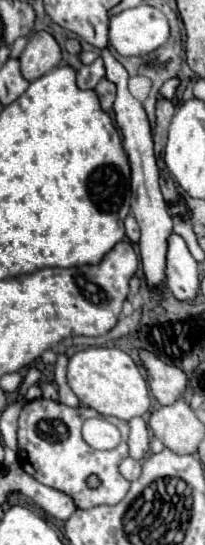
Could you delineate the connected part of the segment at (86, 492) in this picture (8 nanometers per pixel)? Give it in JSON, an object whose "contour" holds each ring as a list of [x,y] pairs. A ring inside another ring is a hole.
{"contour":[[[38,398],[38,400],[28,402],[22,408],[20,422],[18,422],[18,460],[22,462],[22,468],[32,478],[42,482],[44,486],[50,486],[50,488],[56,488],[56,490],[68,494],[76,502],[78,508],[94,508],[100,504],[118,504],[130,488],[130,482],[118,472],[120,460],[128,456],[128,446],[126,446],[128,424],[124,420],[114,418],[112,422],[122,432],[120,446],[114,450],[94,450],[84,442],[82,432],[80,432],[84,420],[88,420],[92,416],[100,416],[100,414],[86,406],[70,408],[60,402]],[[90,474],[96,474],[102,480],[100,488],[92,490],[86,486],[86,478]]]}

